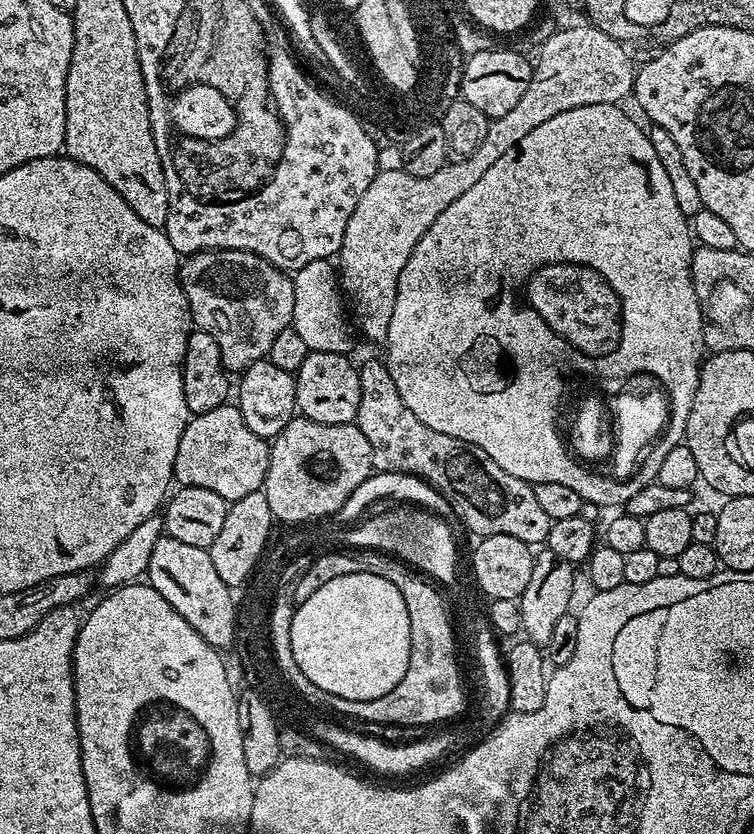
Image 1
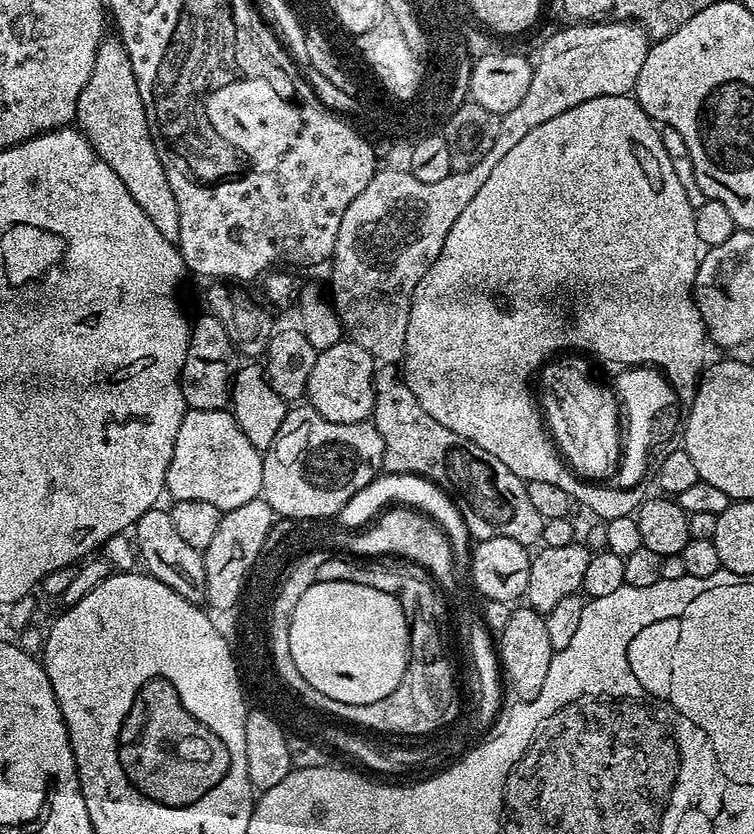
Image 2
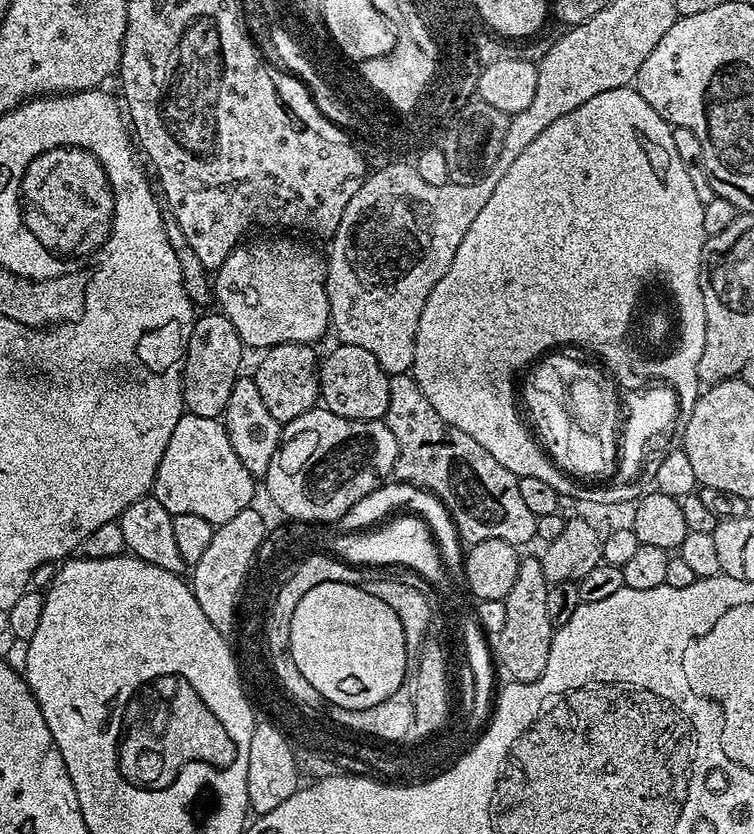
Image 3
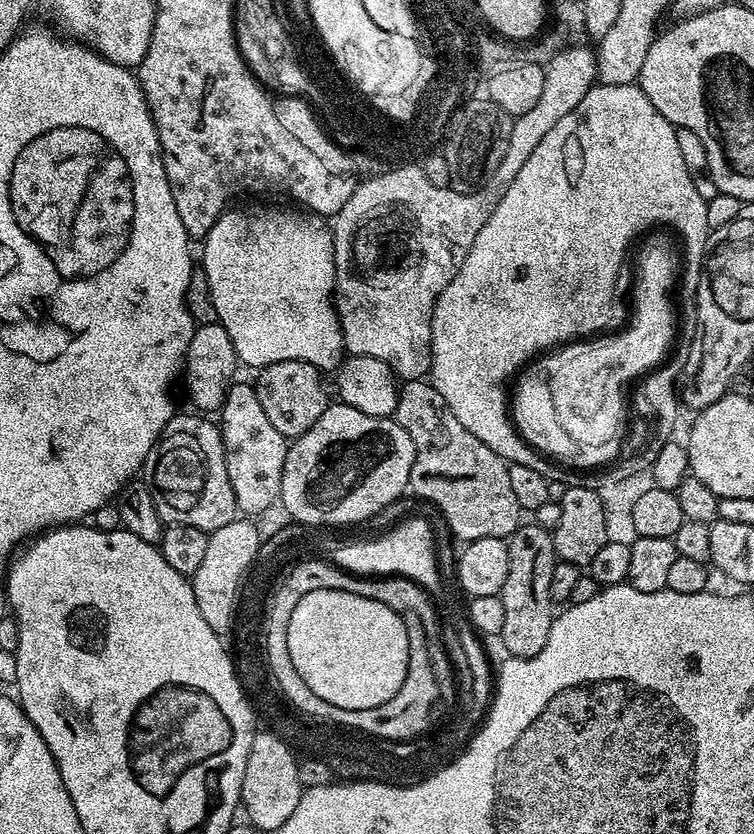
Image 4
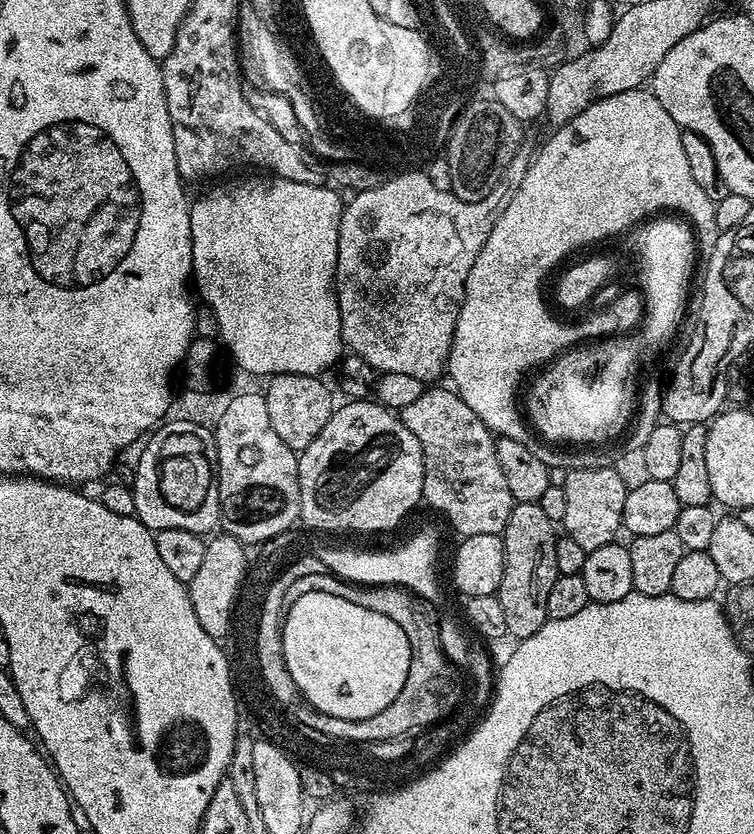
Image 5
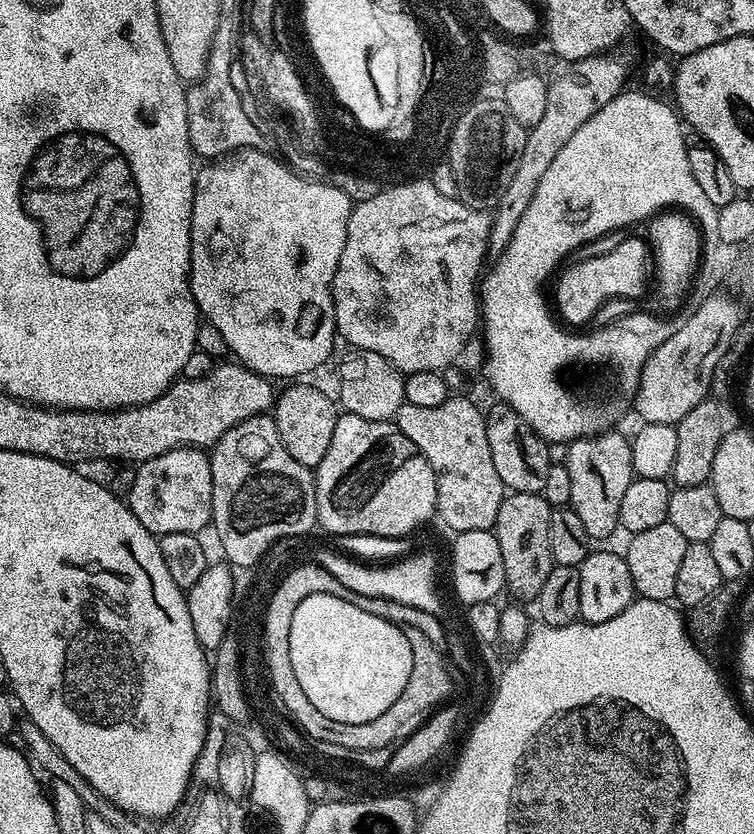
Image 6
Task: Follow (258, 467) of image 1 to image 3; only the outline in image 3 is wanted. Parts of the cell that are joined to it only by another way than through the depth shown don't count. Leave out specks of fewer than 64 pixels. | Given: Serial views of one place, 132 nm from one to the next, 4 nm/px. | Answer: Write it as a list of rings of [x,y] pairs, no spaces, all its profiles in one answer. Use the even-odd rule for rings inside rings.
[[[183,415],[166,442],[166,454],[158,466],[156,483],[152,485],[151,495],[165,507],[169,514],[198,514],[214,526],[230,522],[234,514],[253,507],[258,492],[257,477],[242,466],[223,423],[217,418]]]

